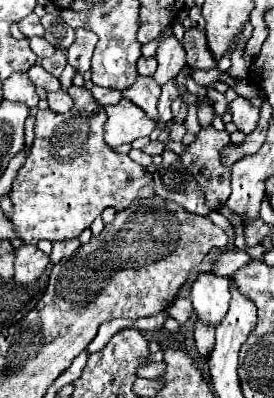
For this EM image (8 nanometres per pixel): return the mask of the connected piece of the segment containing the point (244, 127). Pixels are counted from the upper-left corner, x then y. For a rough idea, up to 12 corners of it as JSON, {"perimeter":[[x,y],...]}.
{"perimeter":[[246,98],[228,104],[232,124],[250,134],[258,122],[258,108]]}

